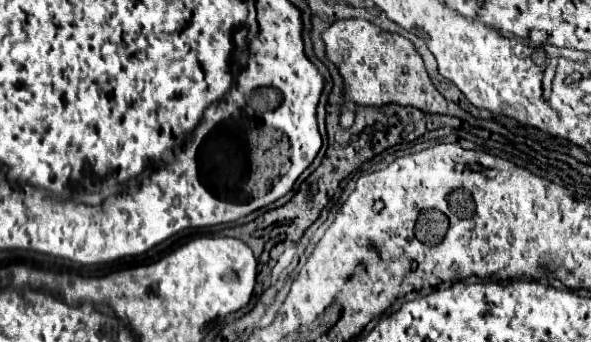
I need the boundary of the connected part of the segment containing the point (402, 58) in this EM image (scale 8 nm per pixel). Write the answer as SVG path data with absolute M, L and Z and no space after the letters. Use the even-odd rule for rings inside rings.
M348 18L348 20L336 20L330 28L324 30L322 40L326 44L326 56L330 62L334 62L344 76L344 96L348 102L362 104L362 106L384 106L390 102L396 102L400 106L414 106L420 108L422 112L428 114L450 114L458 116L464 122L472 126L480 126L492 132L498 132L504 137L509 137L510 141L522 143L523 138L515 136L512 132L504 128L502 124L496 124L494 120L480 120L462 110L458 104L446 100L436 86L432 84L424 60L418 54L416 46L400 36L386 32L378 28L376 24L370 24L368 20L362 18Z

